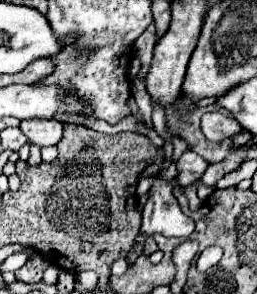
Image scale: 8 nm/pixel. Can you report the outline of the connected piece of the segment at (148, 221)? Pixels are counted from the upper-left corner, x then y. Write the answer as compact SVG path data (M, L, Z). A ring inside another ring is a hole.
M158 175L152 177L152 179L154 179L154 185L150 189L148 203L142 211L140 233L136 237L134 247L126 255L128 265L134 265L134 261L142 255L146 237L162 233L164 237L182 237L182 239L186 239L194 231L194 221L180 211L180 205L176 201L176 197L172 195L172 187L176 183L174 181L166 183Z

